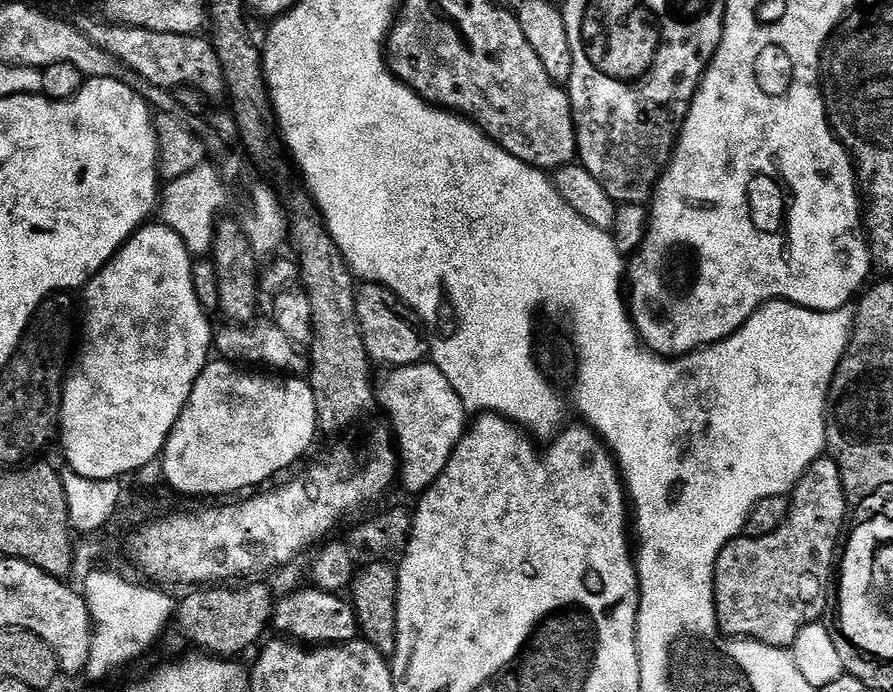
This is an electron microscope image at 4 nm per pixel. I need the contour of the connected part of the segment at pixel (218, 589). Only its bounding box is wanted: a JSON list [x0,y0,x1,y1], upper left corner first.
[174,582,274,658]

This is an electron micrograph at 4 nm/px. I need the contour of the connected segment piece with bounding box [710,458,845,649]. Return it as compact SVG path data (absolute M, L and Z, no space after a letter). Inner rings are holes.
M827 458L815 460L792 489L788 513L773 532L765 536L741 535L720 551L710 581L710 592L714 597L714 614L716 610L716 620L725 632L725 637L751 640L767 648L787 649L804 627L821 619L820 615L824 612L824 587L828 579L834 576L834 565L838 560L836 539L844 524L843 482L842 468L837 461L835 464Z

